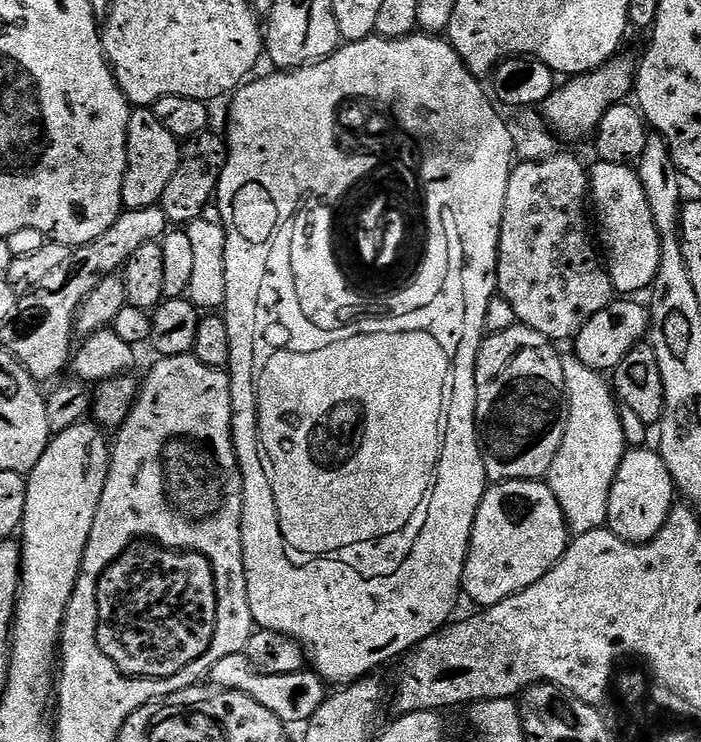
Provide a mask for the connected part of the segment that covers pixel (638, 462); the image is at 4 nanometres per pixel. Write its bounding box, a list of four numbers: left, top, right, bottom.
[607,447,678,544]

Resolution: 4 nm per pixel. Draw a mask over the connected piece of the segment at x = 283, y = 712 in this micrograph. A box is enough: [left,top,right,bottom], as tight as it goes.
[210,652,330,726]

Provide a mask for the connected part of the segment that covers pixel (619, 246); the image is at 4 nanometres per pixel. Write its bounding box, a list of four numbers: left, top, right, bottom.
[590,164,660,294]

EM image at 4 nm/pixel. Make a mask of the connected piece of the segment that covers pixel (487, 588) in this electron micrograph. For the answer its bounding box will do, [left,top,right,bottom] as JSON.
[462,480,570,609]

